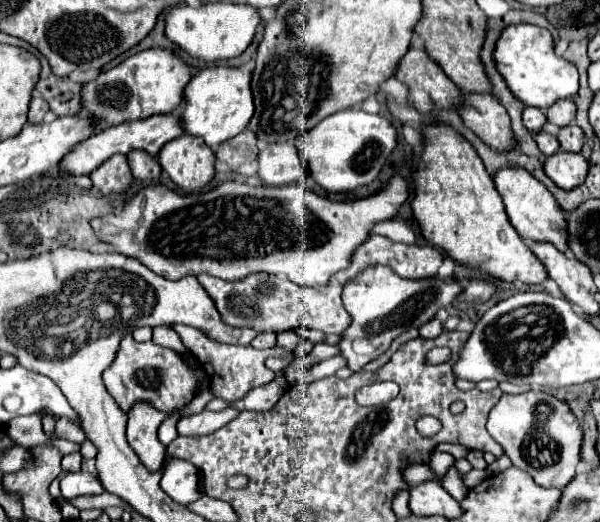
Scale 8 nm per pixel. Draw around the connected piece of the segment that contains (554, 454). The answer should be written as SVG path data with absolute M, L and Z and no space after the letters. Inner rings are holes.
M544 391L502 395L498 405L490 411L488 433L504 447L512 465L528 471L538 485L560 489L574 479L576 465L580 463L582 425L566 401ZM544 435L548 437L548 445L544 445Z

